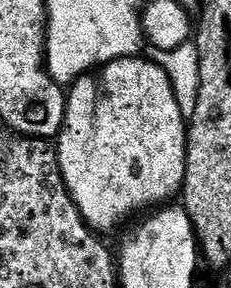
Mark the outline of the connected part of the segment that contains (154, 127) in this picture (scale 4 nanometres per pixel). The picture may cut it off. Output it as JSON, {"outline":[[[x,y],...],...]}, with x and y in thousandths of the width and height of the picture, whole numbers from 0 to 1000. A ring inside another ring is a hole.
{"outline":[[[619,194],[511,201],[498,215],[459,219],[429,253],[338,271],[303,302],[290,427],[255,455],[247,531],[290,663],[307,670],[364,771],[463,764],[515,792],[545,757],[576,753],[597,729],[649,733],[701,719],[736,705],[723,698],[753,674],[762,684],[788,663],[810,594],[818,410],[784,389],[784,361],[766,361],[732,264],[714,264],[662,208],[636,205],[632,215]]]}

